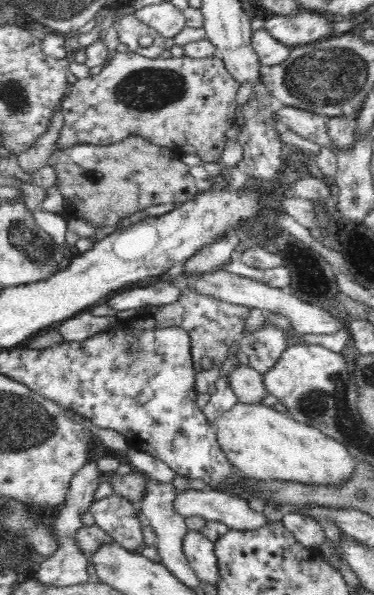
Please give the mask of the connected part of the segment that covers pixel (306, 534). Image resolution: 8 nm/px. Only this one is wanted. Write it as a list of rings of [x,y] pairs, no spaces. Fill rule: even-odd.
[[[301,509],[287,512],[281,520],[284,527],[290,530],[296,541],[304,547],[320,548],[327,540],[322,524],[317,519],[302,514]]]

